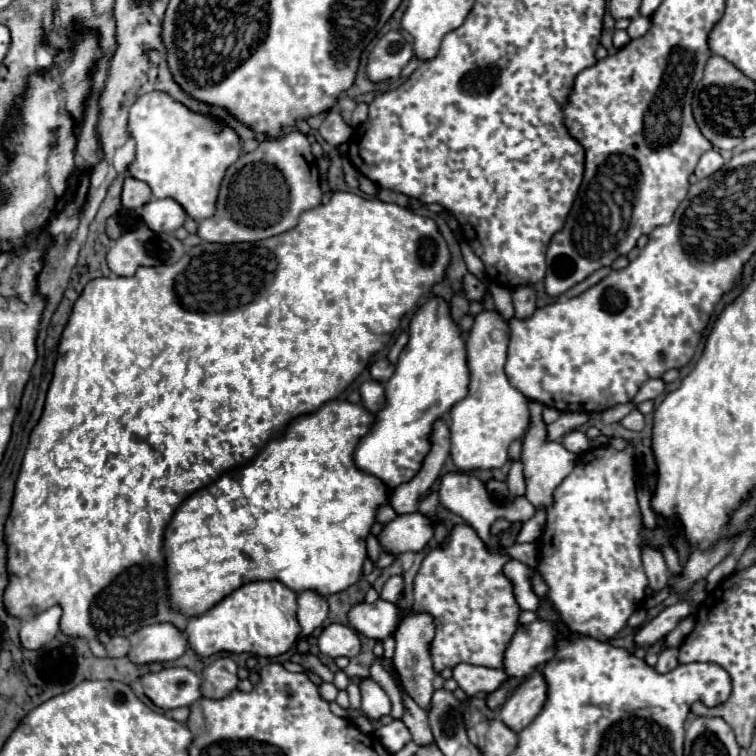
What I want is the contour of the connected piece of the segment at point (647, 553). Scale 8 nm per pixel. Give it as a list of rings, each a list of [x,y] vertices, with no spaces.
[[[642,543],[640,549],[642,549],[642,563],[644,563],[646,577],[650,581],[650,589],[652,591],[664,589],[668,581],[668,567],[666,567],[662,553],[656,547],[652,547],[650,543]]]

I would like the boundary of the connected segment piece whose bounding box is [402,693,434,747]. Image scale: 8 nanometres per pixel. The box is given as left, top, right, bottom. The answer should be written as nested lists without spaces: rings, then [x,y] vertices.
[[[406,693],[402,695],[402,701],[404,701],[404,725],[408,727],[410,735],[412,735],[412,741],[420,747],[420,743],[434,743],[434,737],[432,737],[432,731],[428,727],[428,719],[426,719],[426,713],[424,709],[420,709]]]

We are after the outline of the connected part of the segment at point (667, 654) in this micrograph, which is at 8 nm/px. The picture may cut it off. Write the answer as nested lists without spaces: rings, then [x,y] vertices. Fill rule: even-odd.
[[[666,649],[660,653],[658,663],[654,665],[656,673],[668,673],[678,667],[678,649]]]

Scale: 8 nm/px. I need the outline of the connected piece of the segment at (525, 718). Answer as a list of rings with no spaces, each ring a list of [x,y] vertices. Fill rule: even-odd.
[[[536,669],[502,705],[500,719],[520,733],[528,723],[532,723],[532,719],[536,719],[536,711],[540,711],[540,707],[544,707],[544,675]]]

